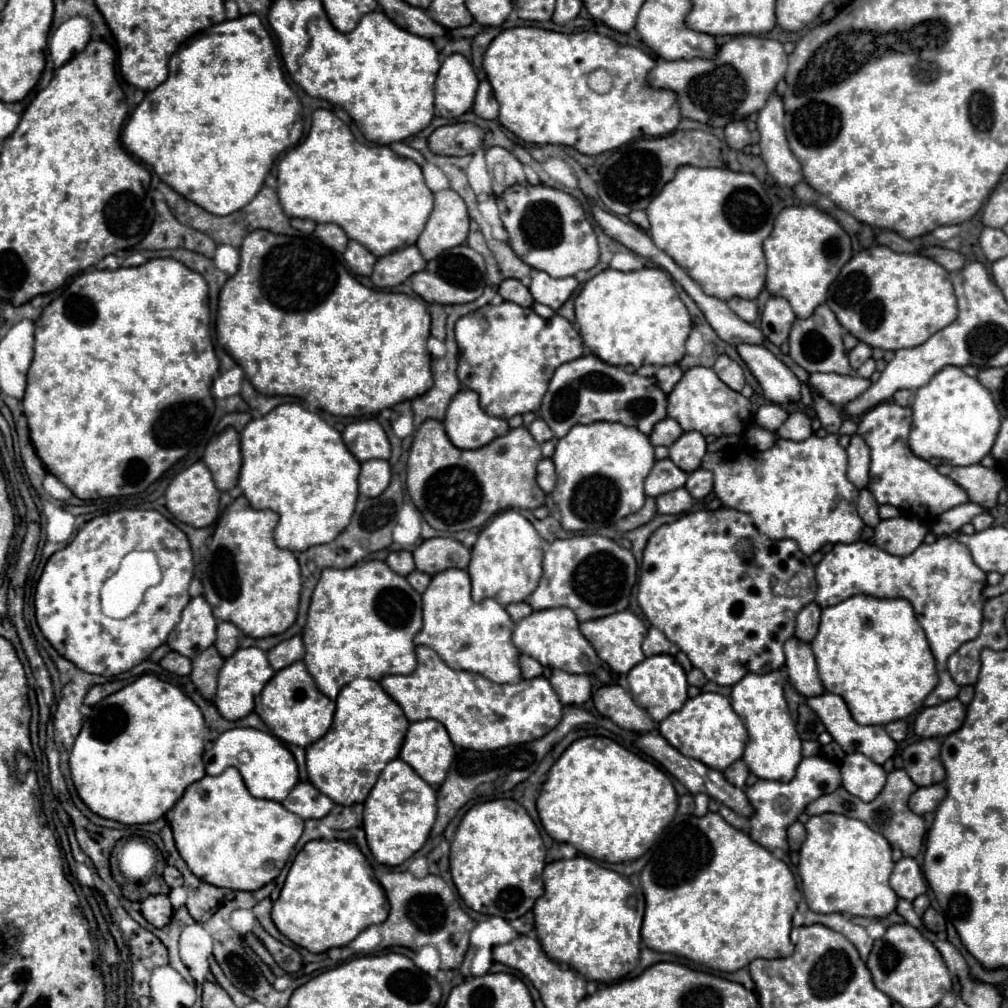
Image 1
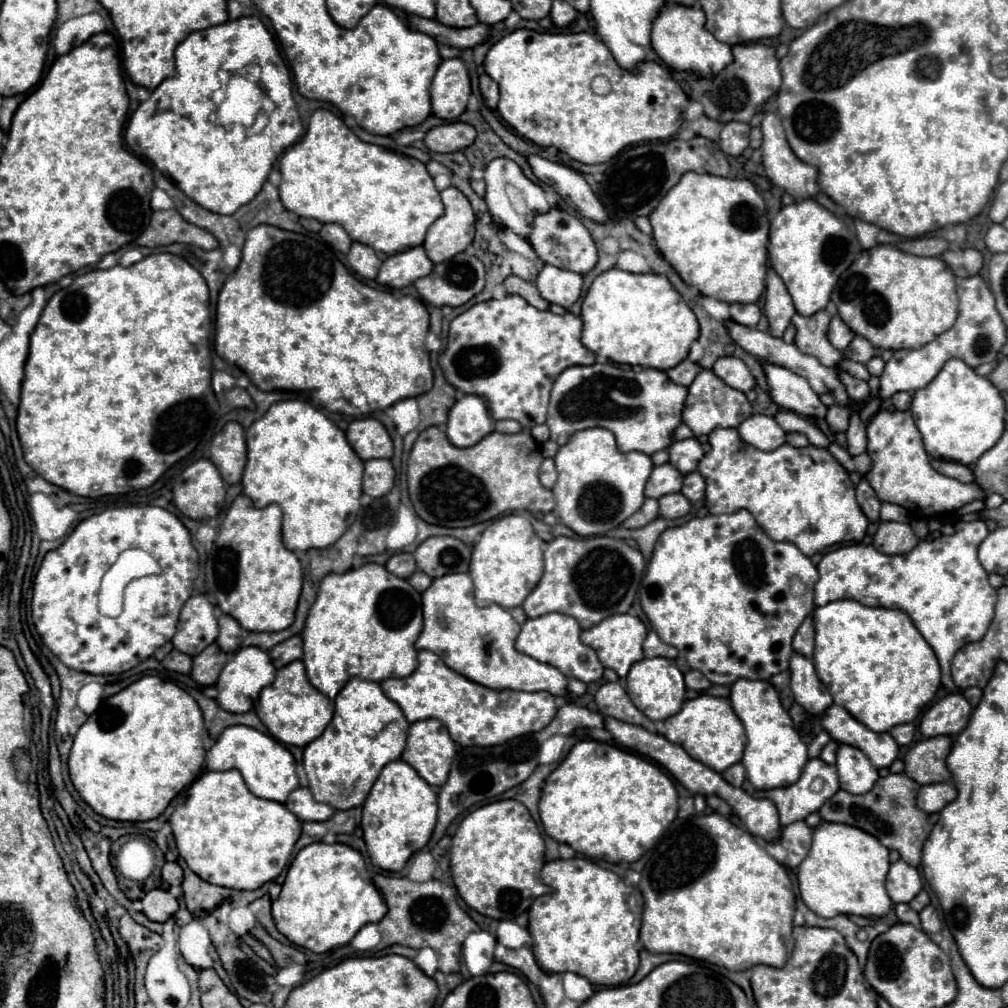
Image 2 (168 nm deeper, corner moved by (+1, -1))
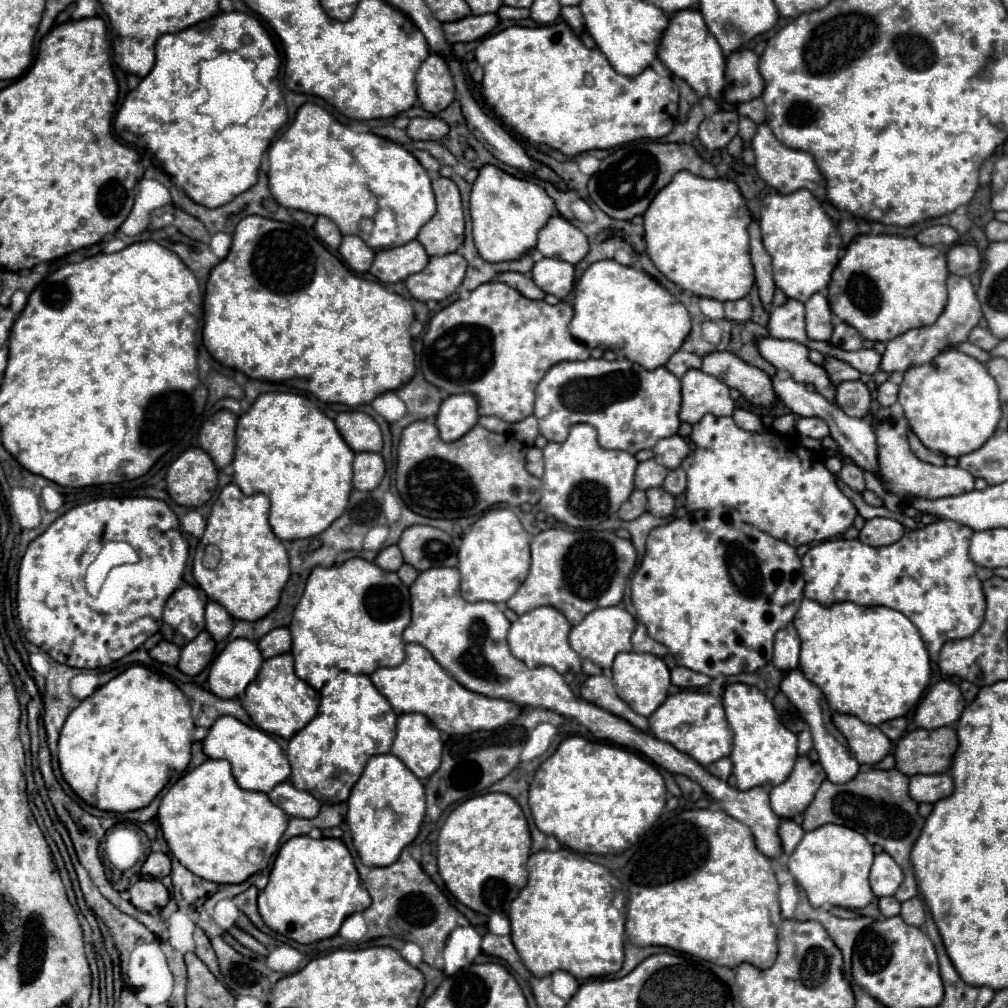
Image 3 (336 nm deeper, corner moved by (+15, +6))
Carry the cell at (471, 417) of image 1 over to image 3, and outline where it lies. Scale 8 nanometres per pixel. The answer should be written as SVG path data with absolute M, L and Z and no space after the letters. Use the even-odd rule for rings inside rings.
M455 394L443 400L437 414L437 428L441 440L455 442L465 436L477 424L477 402L471 394Z

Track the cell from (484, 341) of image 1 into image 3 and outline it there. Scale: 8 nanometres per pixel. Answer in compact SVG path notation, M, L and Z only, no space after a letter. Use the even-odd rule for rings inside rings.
M497 280L481 284L481 288L475 288L469 294L469 298L459 298L457 302L449 304L441 312L437 312L437 316L431 318L429 328L423 336L425 346L423 350L425 358L421 358L423 376L427 382L449 394L467 392L475 396L481 416L491 414L513 424L533 414L535 386L553 364L589 358L591 350L579 340L575 340L567 330L571 318L573 318L571 302L559 302L551 306L545 300L529 300L515 288Z

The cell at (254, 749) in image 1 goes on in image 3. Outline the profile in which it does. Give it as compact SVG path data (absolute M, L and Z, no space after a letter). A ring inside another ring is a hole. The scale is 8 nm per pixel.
M221 716L221 720L217 720L213 728L209 728L207 738L203 740L203 752L209 758L229 760L233 766L233 776L243 790L271 792L277 784L285 782L291 774L287 756L269 734L259 728L251 728L233 716Z

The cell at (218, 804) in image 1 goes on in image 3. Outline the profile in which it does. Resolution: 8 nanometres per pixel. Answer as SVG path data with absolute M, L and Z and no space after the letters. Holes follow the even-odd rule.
M211 758L169 788L157 818L172 856L193 874L217 884L241 884L267 868L289 822L289 816L267 794L239 788L227 760Z

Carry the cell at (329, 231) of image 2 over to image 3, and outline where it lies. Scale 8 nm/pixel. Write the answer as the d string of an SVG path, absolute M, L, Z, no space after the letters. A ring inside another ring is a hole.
M319 216L317 222L315 222L315 234L333 250L339 248L341 240L343 240L343 234L339 232L339 228L325 216Z

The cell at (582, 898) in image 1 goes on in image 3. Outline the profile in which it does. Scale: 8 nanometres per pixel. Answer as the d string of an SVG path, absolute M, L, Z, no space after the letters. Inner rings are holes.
M569 848L531 854L527 870L529 882L509 908L511 940L525 968L533 976L565 970L577 980L619 972L624 961L626 922L621 882L605 866Z

